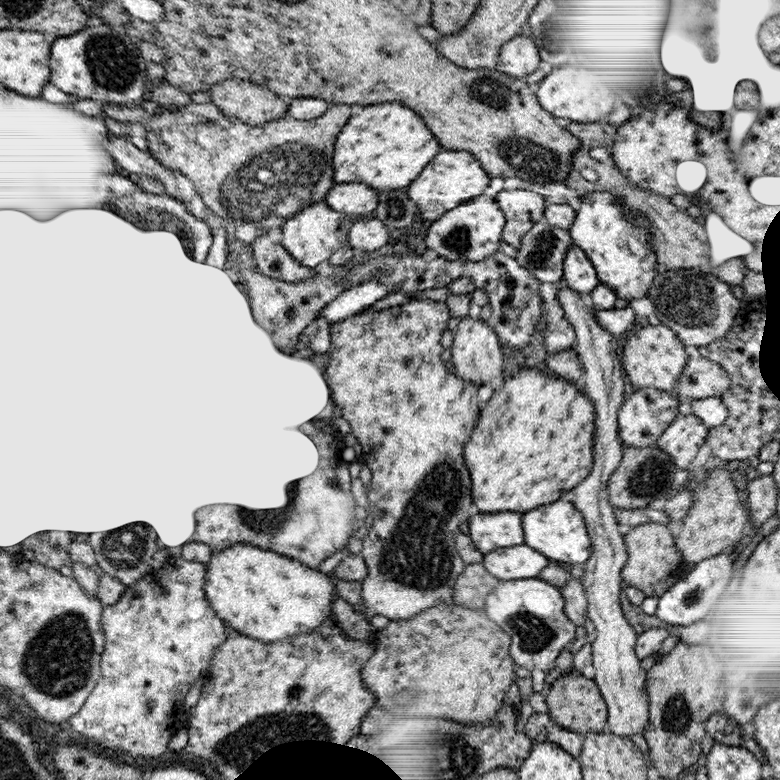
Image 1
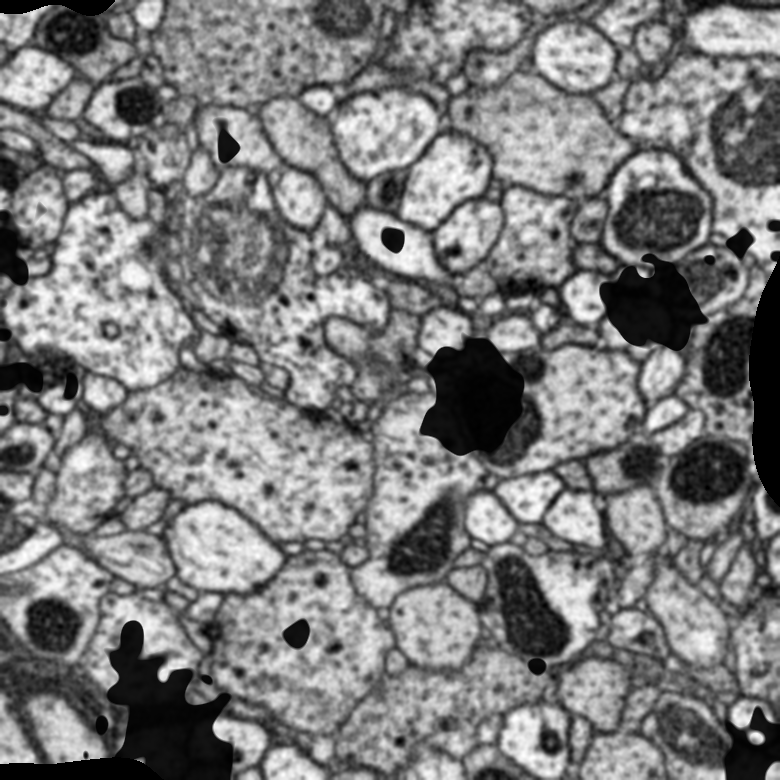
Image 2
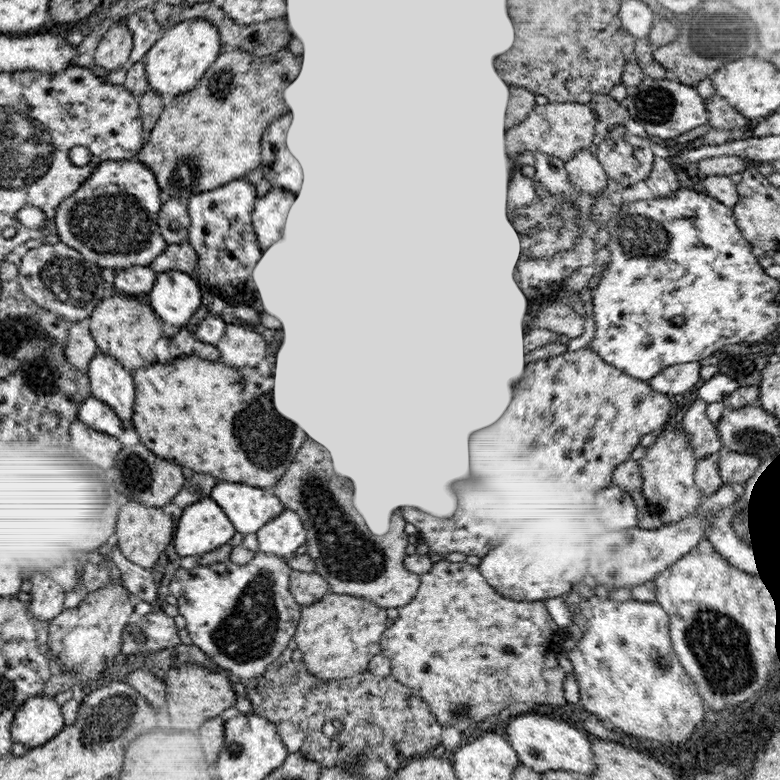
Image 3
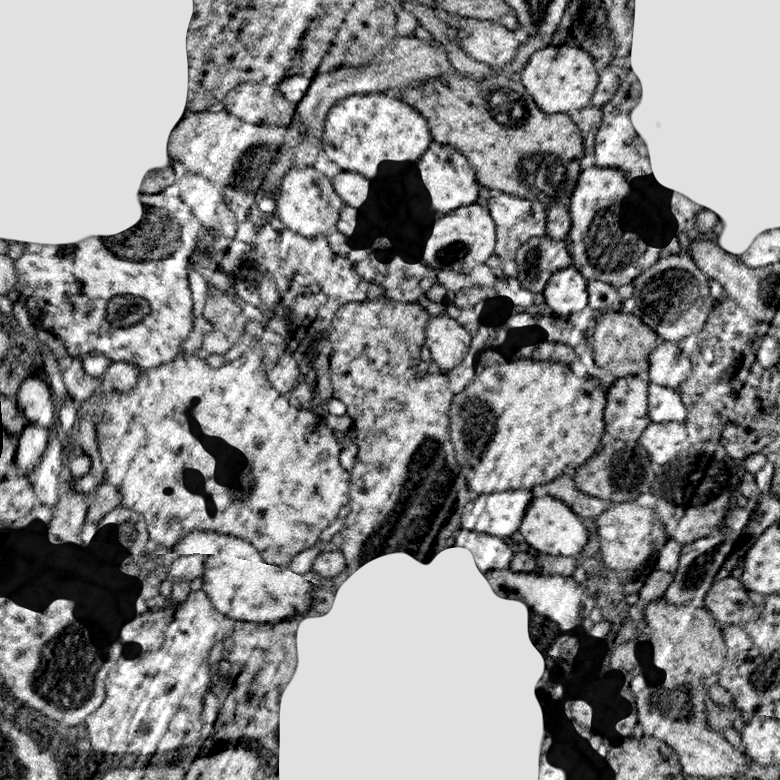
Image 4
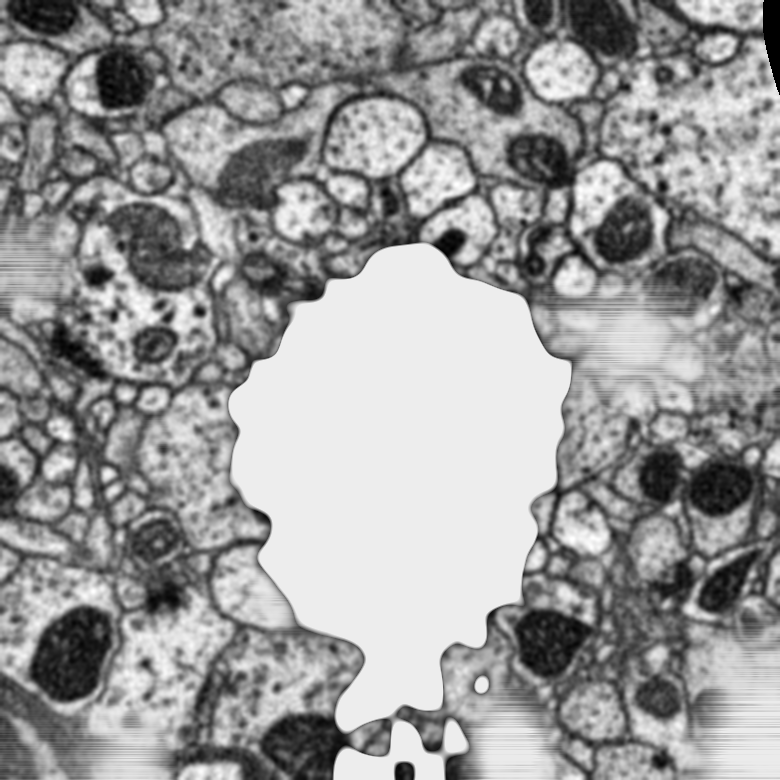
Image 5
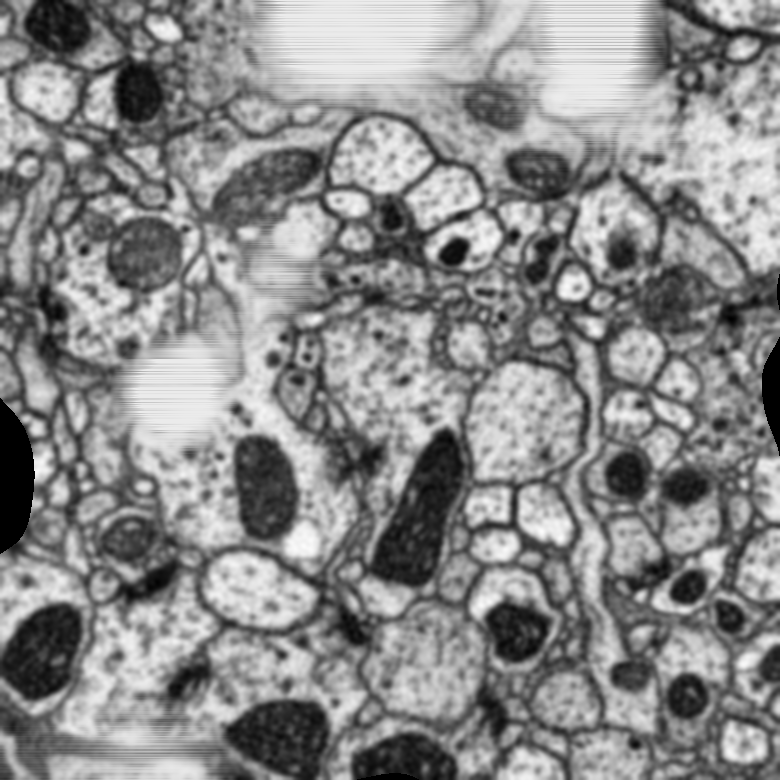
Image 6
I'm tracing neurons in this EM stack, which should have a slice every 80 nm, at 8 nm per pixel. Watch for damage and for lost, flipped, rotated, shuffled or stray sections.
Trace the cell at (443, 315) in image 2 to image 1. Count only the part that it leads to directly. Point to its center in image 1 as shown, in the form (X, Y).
(476, 351)

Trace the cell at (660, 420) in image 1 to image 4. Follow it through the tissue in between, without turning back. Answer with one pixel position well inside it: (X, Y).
(628, 417)

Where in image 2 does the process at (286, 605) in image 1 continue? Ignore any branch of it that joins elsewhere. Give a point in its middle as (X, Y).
(218, 550)

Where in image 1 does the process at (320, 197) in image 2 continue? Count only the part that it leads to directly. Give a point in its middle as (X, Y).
(314, 234)

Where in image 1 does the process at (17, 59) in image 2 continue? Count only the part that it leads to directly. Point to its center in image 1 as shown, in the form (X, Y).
(20, 61)

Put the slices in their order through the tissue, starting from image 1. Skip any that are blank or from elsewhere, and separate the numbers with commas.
1, 6, 5, 4, 3, 2

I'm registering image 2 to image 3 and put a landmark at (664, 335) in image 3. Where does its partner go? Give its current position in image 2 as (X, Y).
(121, 347)

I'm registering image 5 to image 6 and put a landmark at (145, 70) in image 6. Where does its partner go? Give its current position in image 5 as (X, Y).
(127, 55)

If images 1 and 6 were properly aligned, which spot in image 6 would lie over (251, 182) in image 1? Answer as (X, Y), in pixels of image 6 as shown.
(243, 188)

